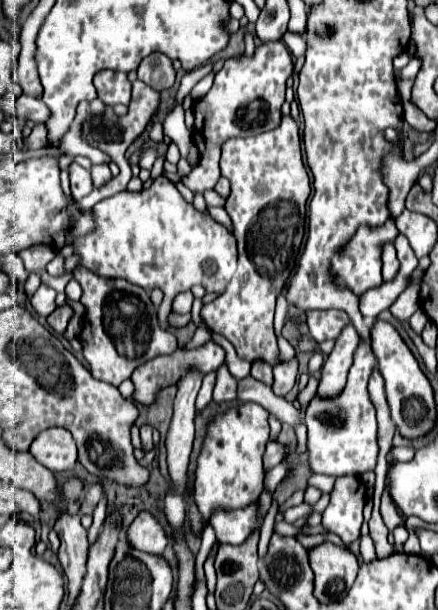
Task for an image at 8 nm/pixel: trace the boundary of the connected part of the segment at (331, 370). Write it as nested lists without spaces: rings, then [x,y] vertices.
[[[348,324],[342,328],[330,356],[326,358],[322,366],[322,376],[320,376],[320,384],[316,392],[318,398],[326,400],[326,398],[334,398],[342,394],[346,386],[346,374],[354,356],[354,346],[358,346],[358,340],[360,336],[354,330],[354,326]]]

